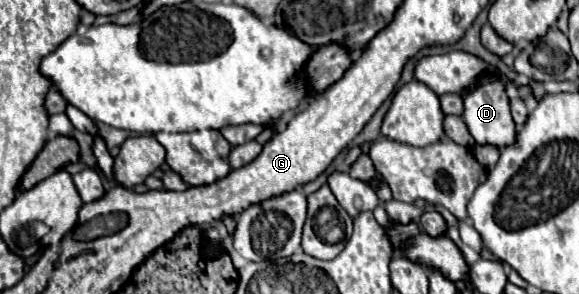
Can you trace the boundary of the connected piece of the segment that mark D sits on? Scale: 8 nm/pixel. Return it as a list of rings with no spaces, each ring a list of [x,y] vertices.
[[[484,73],[478,77],[476,89],[466,91],[462,95],[462,99],[464,99],[462,119],[478,145],[496,145],[498,149],[502,149],[502,147],[514,143],[516,131],[514,131],[514,121],[510,115],[510,101],[508,101],[508,95],[504,91],[502,81],[498,81],[490,73]]]

